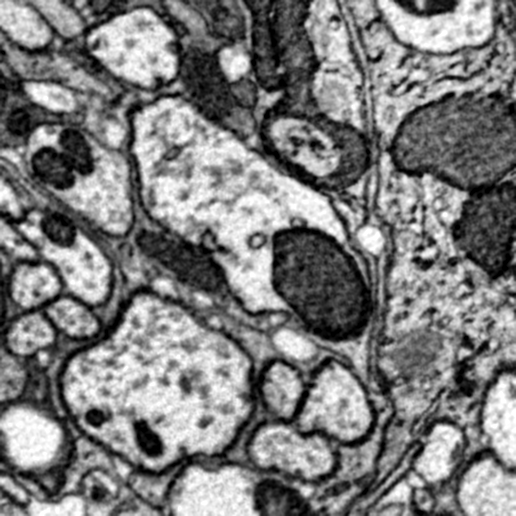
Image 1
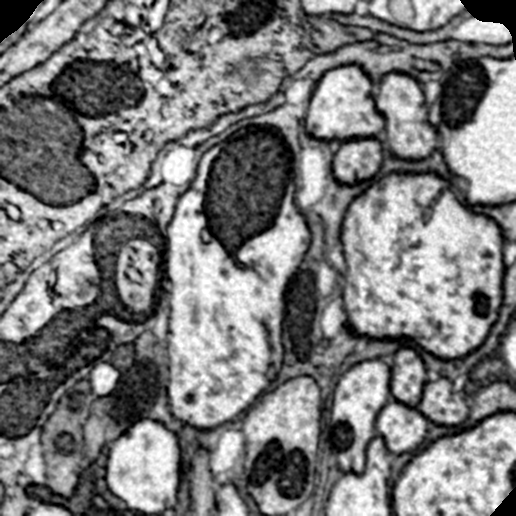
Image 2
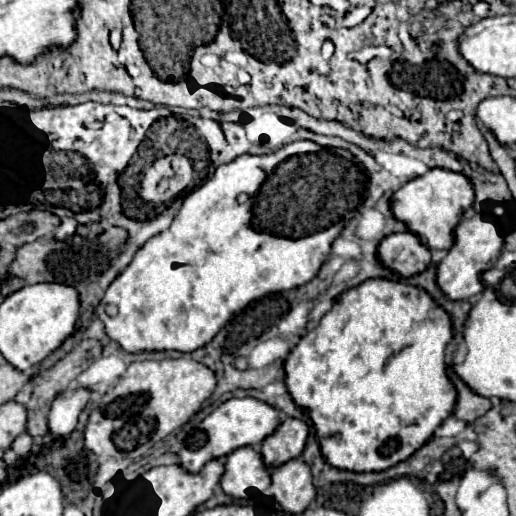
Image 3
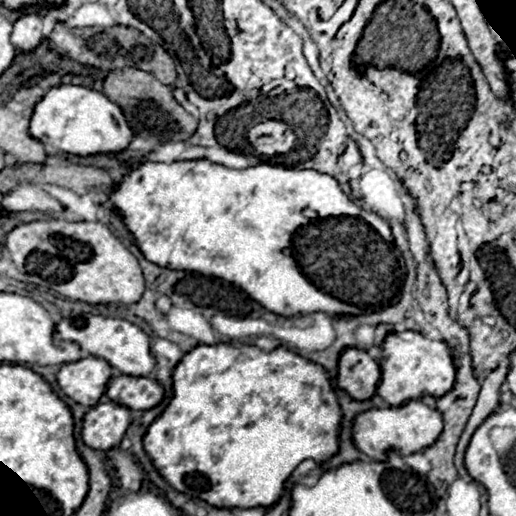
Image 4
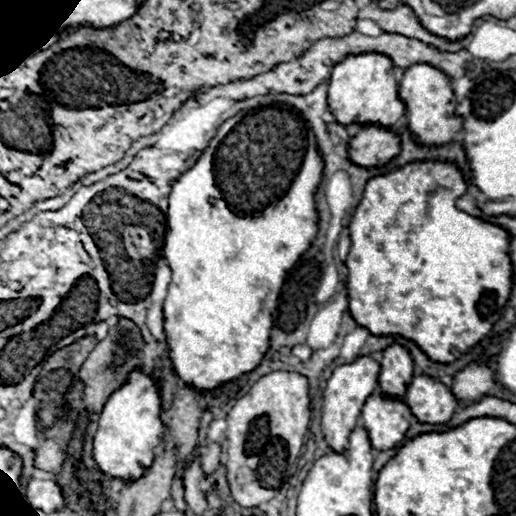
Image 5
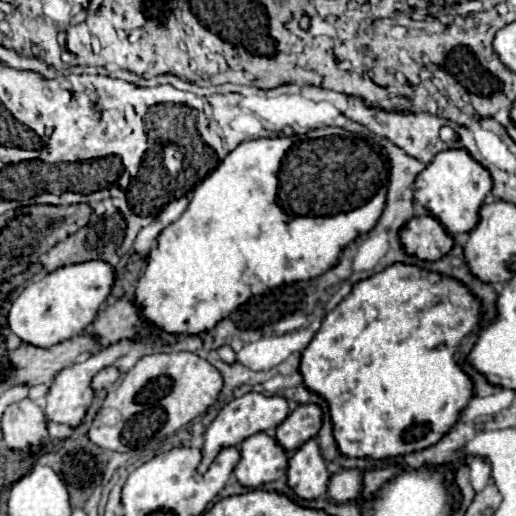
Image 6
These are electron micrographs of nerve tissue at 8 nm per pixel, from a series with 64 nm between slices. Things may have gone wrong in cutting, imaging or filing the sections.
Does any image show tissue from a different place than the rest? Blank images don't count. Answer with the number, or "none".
none

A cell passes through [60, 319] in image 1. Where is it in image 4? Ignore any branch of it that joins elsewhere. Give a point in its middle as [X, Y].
[142, 393]

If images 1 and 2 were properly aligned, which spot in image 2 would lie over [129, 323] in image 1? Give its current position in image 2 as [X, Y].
[382, 332]

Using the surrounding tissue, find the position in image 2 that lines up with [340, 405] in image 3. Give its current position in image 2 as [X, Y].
[420, 304]

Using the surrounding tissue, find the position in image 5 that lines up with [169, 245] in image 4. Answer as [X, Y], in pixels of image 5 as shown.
[248, 347]

